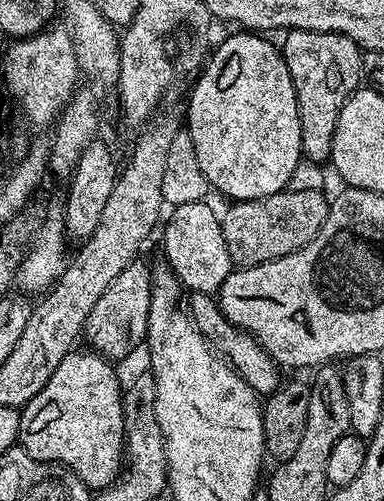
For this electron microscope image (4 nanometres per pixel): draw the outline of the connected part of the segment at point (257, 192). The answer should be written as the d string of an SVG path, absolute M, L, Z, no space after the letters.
M247 30L235 33L237 36L228 36L220 45L215 45L214 51L207 57L202 71L195 77L196 85L192 88L192 97L188 100L188 116L186 112L186 130L194 142L194 154L198 154L198 166L202 166L202 174L206 174L209 185L216 188L229 201L257 200L266 198L270 194L278 194L287 189L290 176L302 161L302 122L298 118L298 98L294 90L294 82L290 78L290 70L284 61L284 53L279 47L271 44L271 39L260 34L253 34Z

